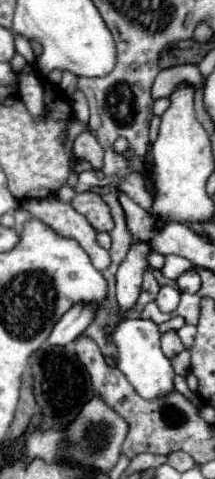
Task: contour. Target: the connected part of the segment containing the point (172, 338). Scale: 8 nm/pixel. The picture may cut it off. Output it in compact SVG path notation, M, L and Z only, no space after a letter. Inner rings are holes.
M165 331L163 335L161 335L161 347L163 347L163 353L165 353L165 357L175 357L175 355L179 355L185 347L183 347L183 343L181 343L181 339L177 337L177 331Z

